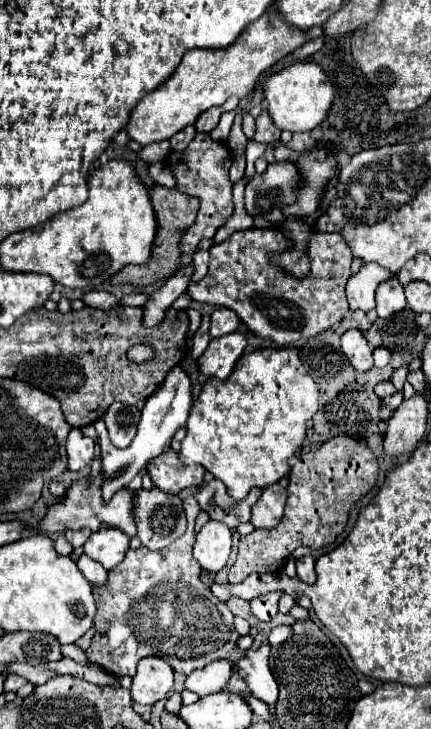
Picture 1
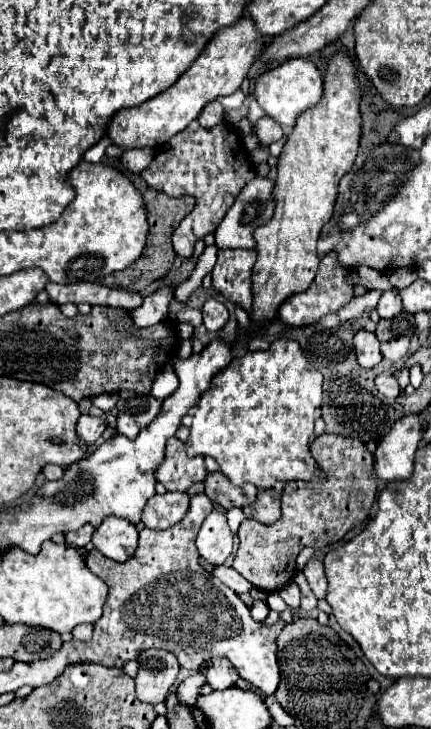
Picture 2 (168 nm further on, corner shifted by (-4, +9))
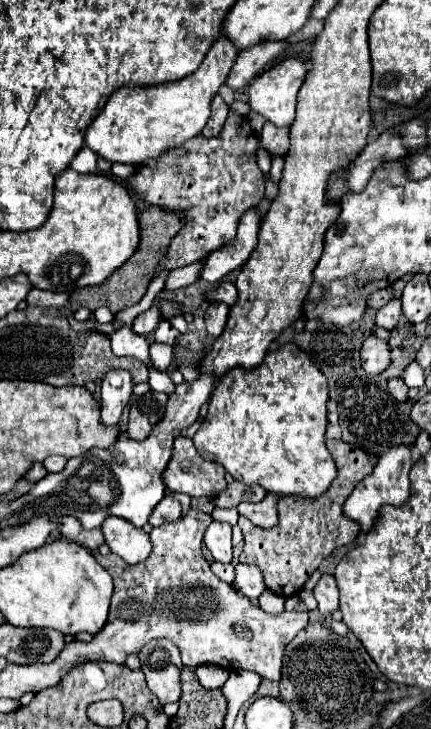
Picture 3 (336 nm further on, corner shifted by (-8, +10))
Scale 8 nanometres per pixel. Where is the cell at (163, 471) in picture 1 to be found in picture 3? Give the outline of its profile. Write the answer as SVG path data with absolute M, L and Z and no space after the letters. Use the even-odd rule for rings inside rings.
M178 436L174 440L172 458L164 470L164 482L170 492L216 498L226 488L224 476L226 470L220 464L204 460L190 438Z

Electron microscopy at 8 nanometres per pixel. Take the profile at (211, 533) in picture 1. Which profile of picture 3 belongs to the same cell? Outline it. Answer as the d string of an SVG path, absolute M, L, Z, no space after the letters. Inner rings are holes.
M214 520L204 534L204 544L212 552L214 560L230 562L232 560L232 526Z

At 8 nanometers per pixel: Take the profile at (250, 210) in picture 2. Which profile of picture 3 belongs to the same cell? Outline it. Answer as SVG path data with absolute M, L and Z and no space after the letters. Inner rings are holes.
M256 208L248 210L242 216L236 240L220 248L220 252L212 252L212 256L204 260L204 268L200 270L200 280L216 284L218 280L222 280L232 270L240 268L250 258L258 240L258 228L260 228L258 220L260 220L260 214Z

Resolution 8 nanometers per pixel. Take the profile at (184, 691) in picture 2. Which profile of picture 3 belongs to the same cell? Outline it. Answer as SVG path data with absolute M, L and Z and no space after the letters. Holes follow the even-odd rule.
M204 664L196 668L196 676L200 678L200 684L204 688L222 688L224 682L228 680L230 672L214 664Z

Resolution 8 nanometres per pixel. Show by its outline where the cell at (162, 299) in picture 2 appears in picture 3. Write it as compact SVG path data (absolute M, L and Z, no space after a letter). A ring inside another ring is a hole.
M150 308L150 310L146 310L146 312L142 312L142 314L138 314L138 316L134 318L132 330L134 330L136 334L146 336L146 334L154 332L158 320L160 320L160 310L158 310L158 308Z

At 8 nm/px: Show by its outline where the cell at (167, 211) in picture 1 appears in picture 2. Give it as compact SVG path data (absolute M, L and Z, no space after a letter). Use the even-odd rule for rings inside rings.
M158 193L156 199L152 203L148 203L148 223L150 223L150 233L148 233L148 243L144 247L144 253L140 257L140 261L136 261L134 265L130 265L128 269L120 271L120 273L110 273L108 277L102 277L100 283L108 285L108 287L122 287L122 289L128 289L128 291L144 291L144 287L148 287L152 281L164 277L174 259L176 259L176 253L172 249L172 233L174 229L178 227L178 223L194 209L194 197L190 195L182 195L182 197L168 197L164 193Z

